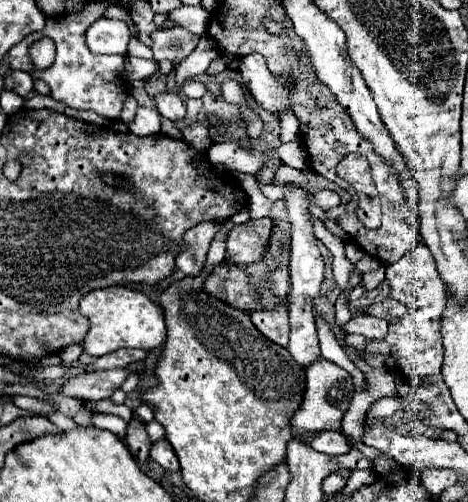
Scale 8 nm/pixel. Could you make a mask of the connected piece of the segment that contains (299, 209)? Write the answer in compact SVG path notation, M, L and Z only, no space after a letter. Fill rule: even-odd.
M288 189L286 193L286 205L292 221L292 259L290 259L290 353L294 361L302 367L312 365L320 357L320 347L318 347L318 335L316 335L316 325L314 325L314 315L312 315L312 297L318 295L322 279L324 279L324 263L322 255L316 247L316 237L312 233L312 225L308 223L308 199L302 189Z

